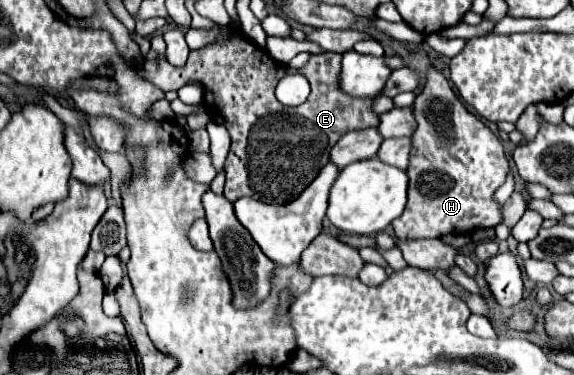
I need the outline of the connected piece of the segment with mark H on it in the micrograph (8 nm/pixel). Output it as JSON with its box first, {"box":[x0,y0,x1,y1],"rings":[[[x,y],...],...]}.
{"box":[392,67,510,239],"rings":[[[434,67],[428,69],[424,91],[414,101],[414,115],[418,129],[412,135],[408,203],[404,213],[392,223],[396,237],[440,239],[496,227],[502,221],[502,203],[494,199],[494,193],[506,181],[510,169],[500,139],[462,105],[450,81]]]}

